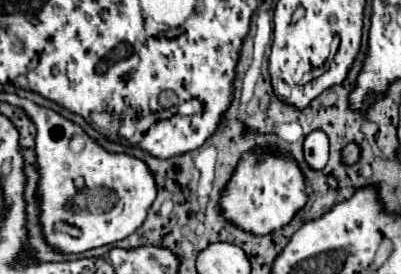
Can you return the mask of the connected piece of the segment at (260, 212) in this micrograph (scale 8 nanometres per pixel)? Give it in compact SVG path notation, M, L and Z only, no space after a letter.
M254 147L238 161L224 193L220 195L220 211L222 217L238 229L252 235L268 235L288 225L306 201L306 177L300 171L298 161L278 149Z

